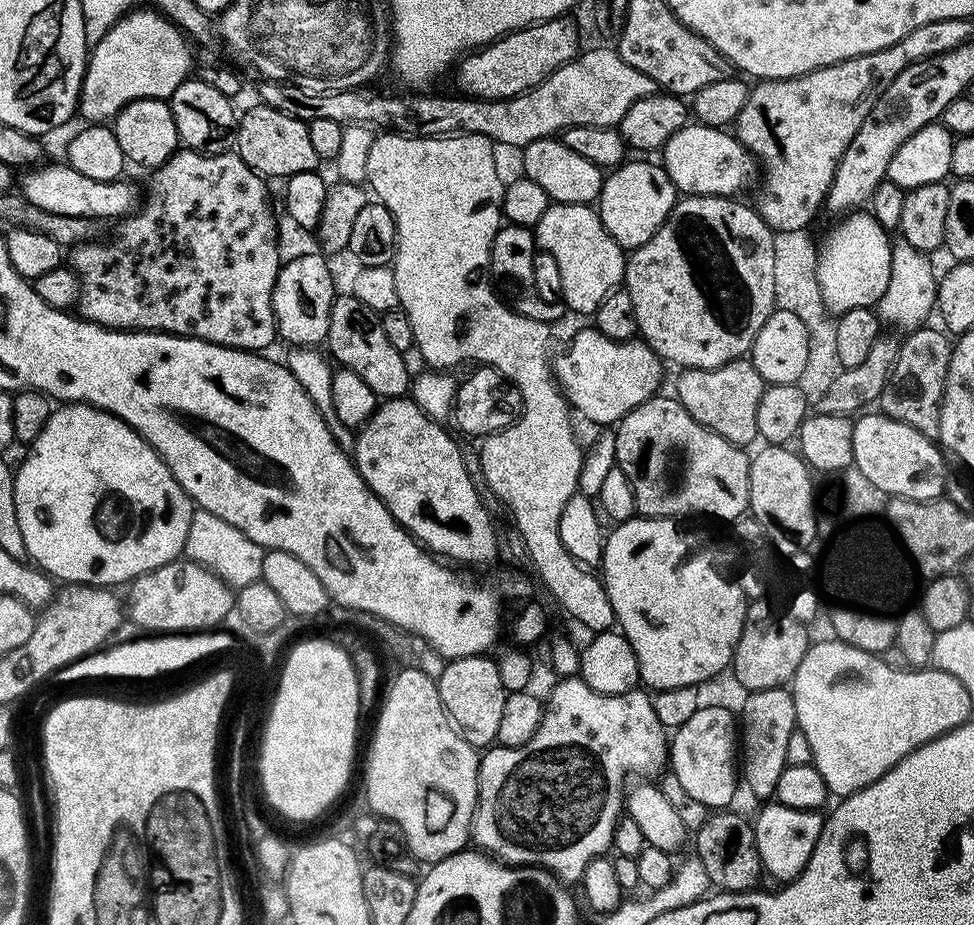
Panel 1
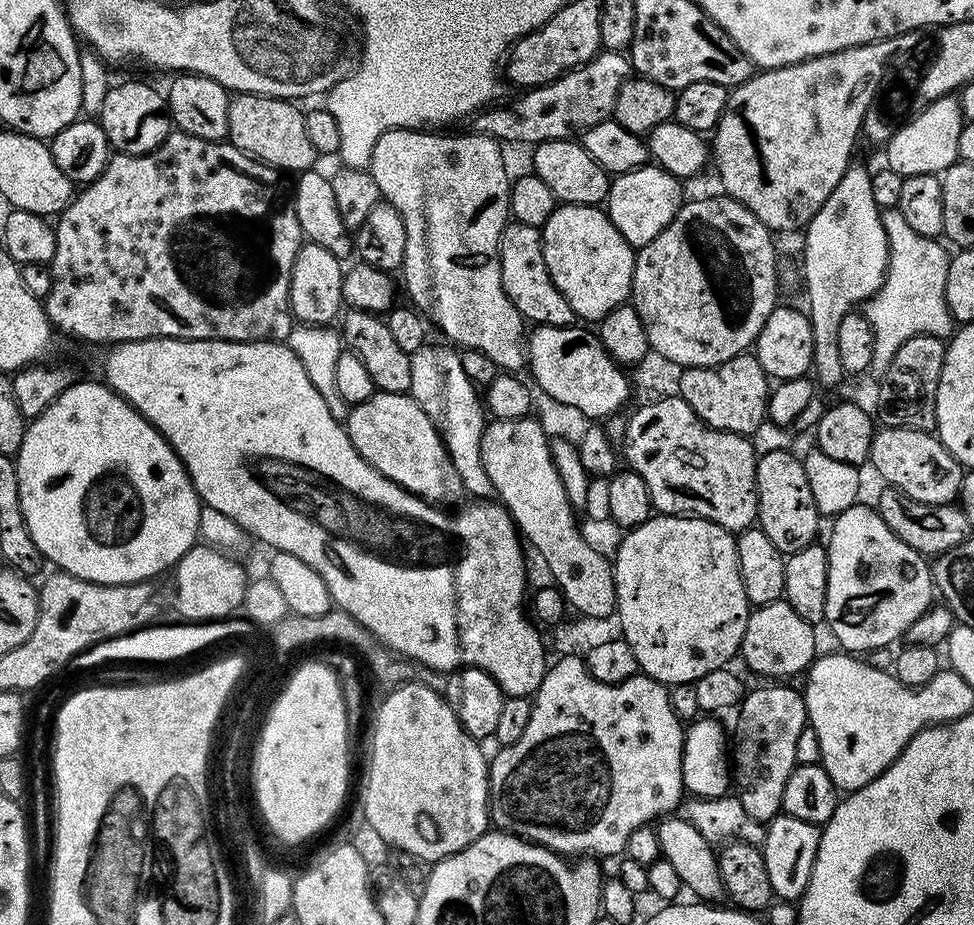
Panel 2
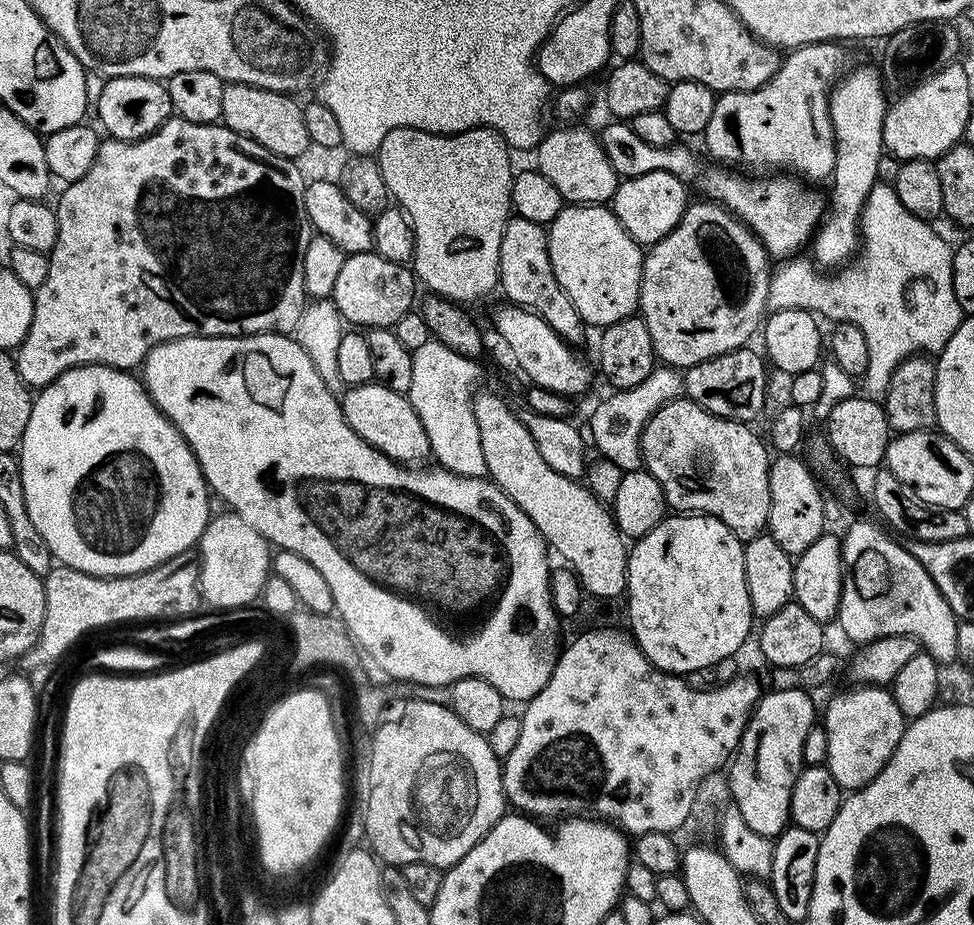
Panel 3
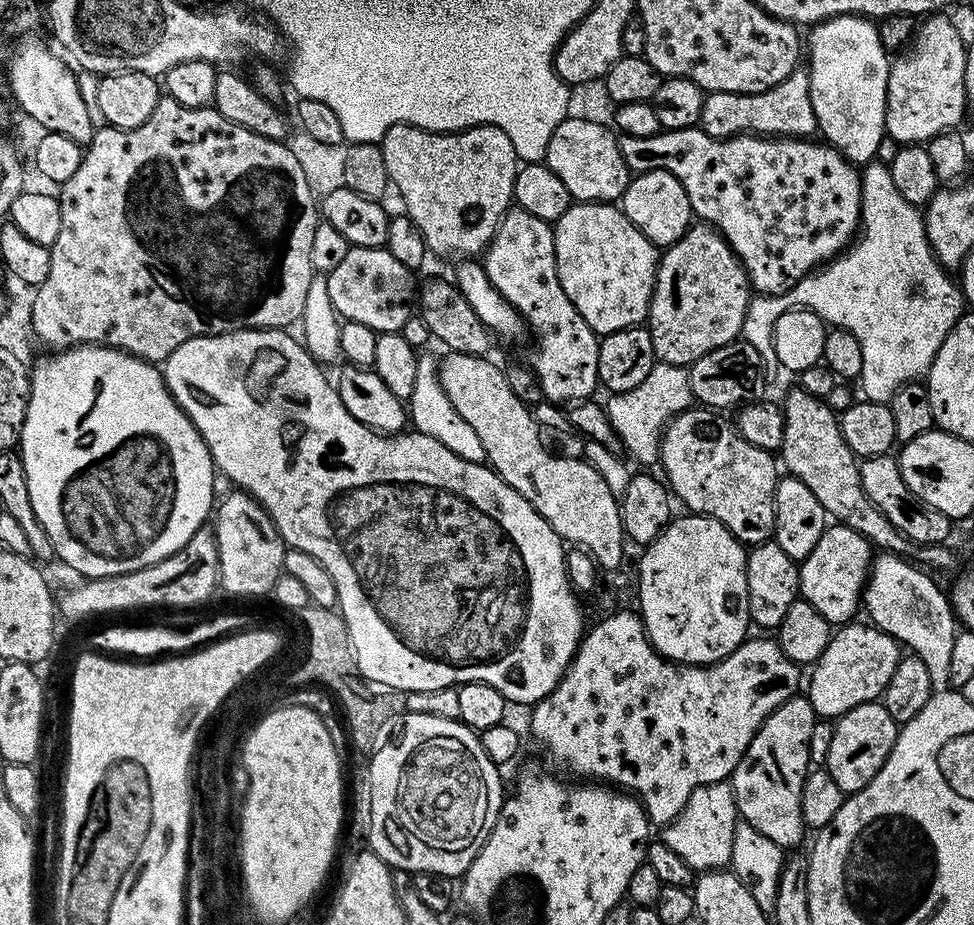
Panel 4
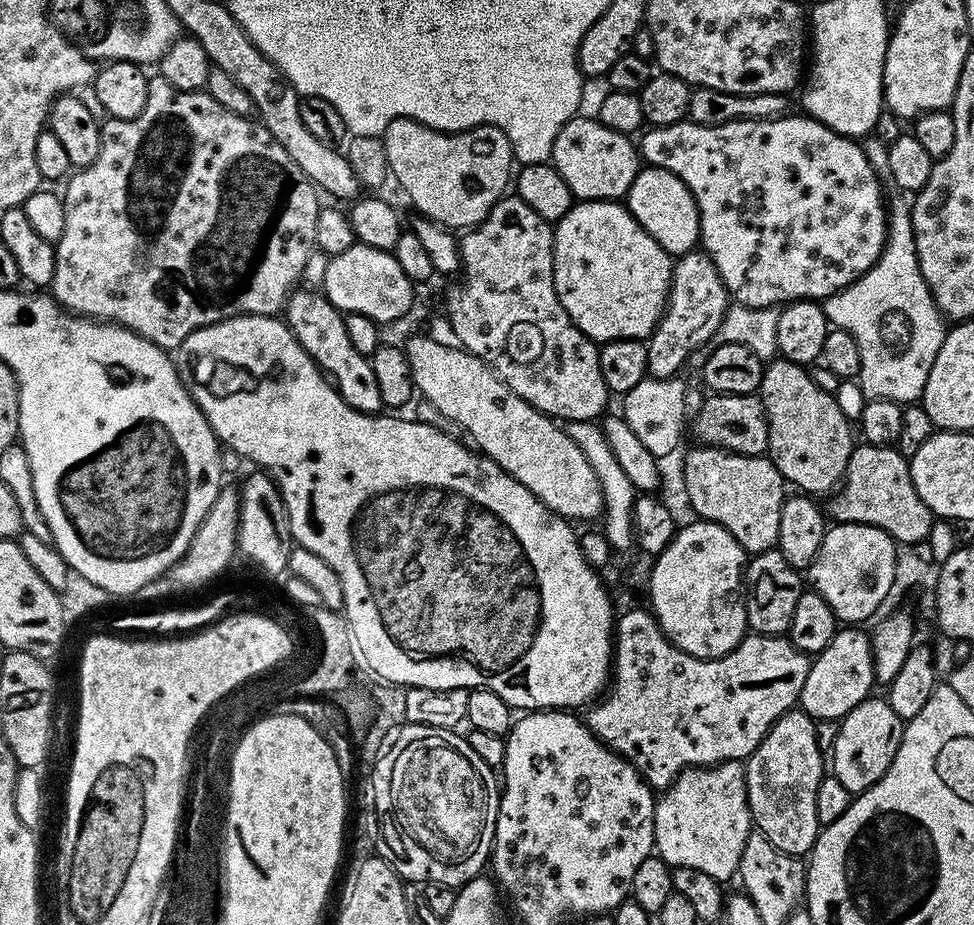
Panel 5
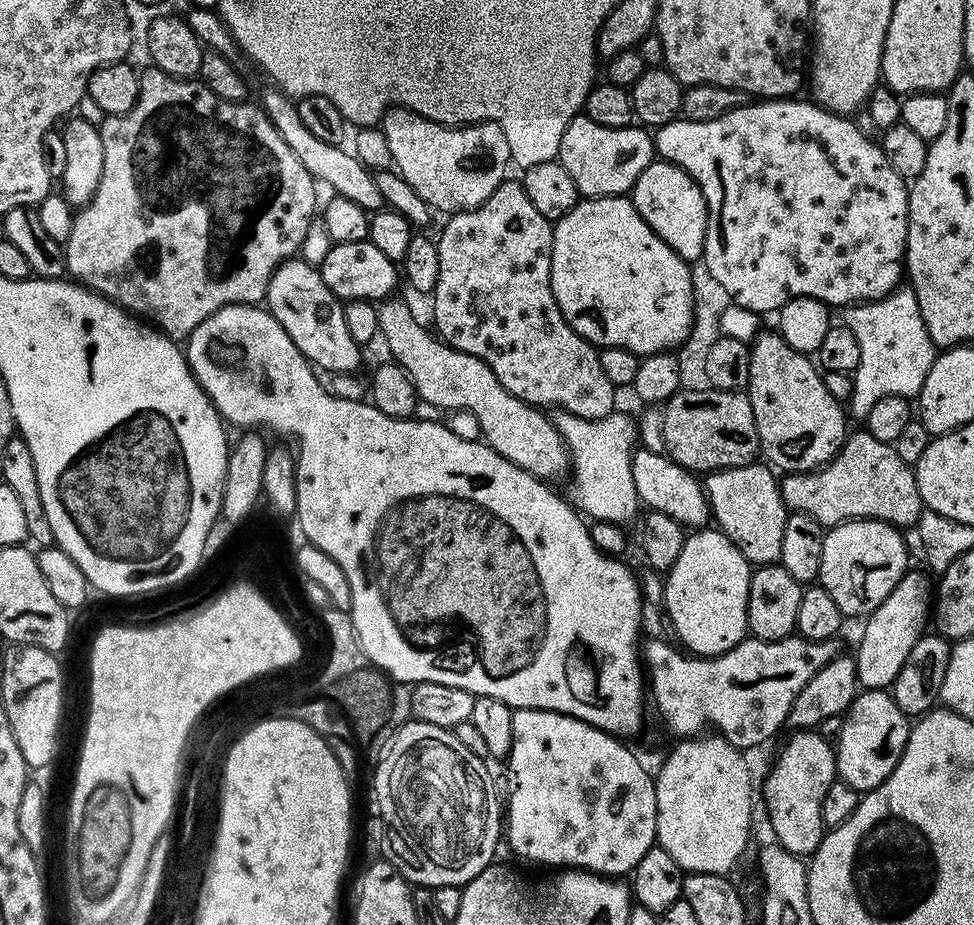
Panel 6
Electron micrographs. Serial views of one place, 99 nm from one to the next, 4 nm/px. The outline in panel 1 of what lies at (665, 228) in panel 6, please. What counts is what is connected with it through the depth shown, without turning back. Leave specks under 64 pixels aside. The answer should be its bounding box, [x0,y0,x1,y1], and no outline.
[598,158,678,250]

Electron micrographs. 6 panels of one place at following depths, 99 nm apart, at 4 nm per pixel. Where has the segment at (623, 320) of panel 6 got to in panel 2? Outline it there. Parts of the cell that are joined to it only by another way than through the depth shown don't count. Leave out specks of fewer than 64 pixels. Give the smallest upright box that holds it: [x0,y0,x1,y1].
[542,204,636,322]

